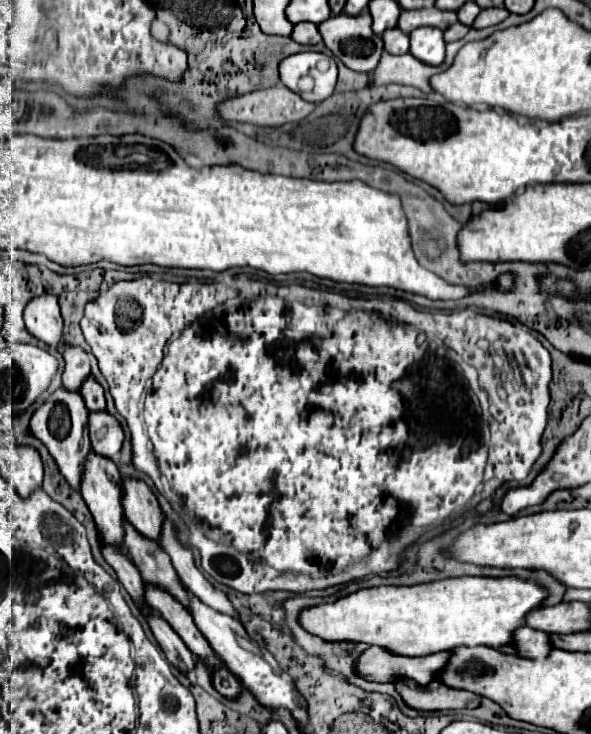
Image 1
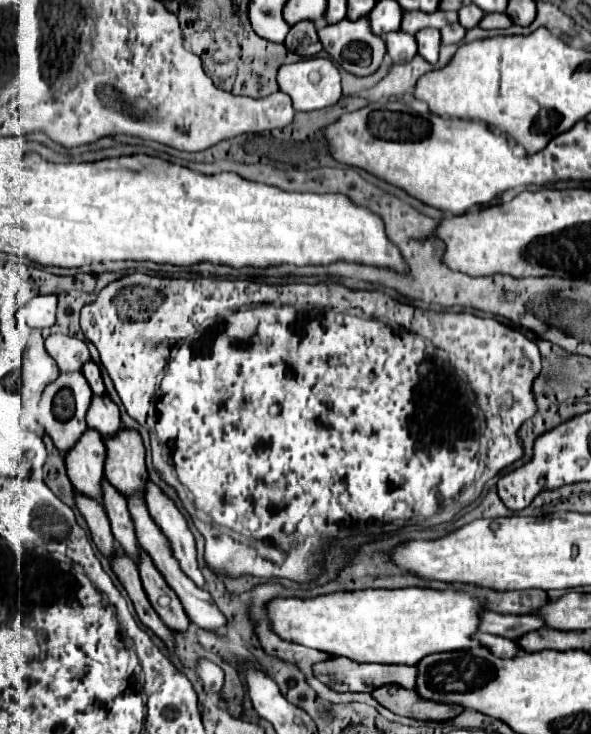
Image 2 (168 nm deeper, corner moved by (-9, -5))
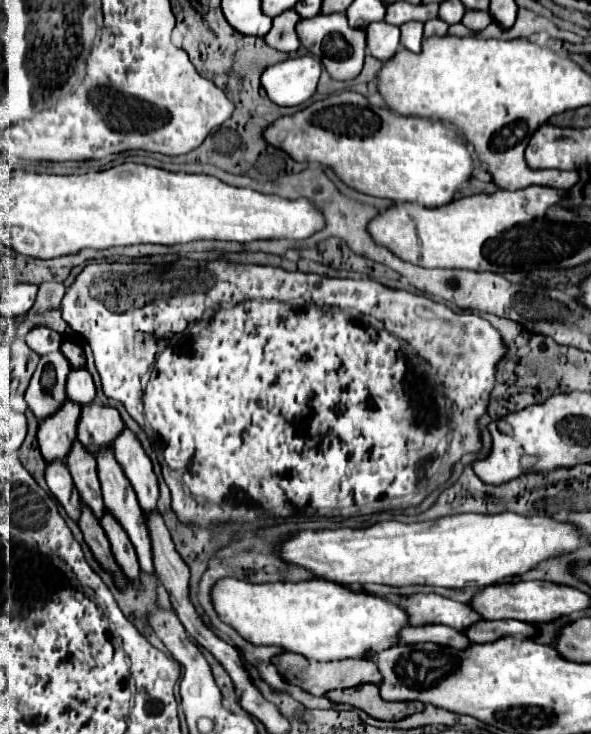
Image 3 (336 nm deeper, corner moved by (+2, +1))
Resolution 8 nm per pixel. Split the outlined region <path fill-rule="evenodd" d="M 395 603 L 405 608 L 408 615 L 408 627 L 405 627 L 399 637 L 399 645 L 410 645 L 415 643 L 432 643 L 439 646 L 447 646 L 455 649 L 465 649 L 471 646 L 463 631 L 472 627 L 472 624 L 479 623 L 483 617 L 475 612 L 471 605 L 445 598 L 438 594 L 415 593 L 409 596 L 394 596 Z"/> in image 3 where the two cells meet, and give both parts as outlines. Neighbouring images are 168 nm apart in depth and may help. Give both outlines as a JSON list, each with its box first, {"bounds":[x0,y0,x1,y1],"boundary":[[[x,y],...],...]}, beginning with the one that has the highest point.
[{"bounds":[393,593,483,631],"boundary":[[[435,593],[400,595],[394,596],[393,600],[405,608],[408,626],[441,624],[464,631],[483,619],[471,605]]]},{"bounds":[399,624,471,649],"boundary":[[[428,624],[422,626],[408,626],[399,633],[399,645],[415,643],[432,643],[455,649],[465,649],[471,646],[463,631],[451,629],[441,624]]]}]

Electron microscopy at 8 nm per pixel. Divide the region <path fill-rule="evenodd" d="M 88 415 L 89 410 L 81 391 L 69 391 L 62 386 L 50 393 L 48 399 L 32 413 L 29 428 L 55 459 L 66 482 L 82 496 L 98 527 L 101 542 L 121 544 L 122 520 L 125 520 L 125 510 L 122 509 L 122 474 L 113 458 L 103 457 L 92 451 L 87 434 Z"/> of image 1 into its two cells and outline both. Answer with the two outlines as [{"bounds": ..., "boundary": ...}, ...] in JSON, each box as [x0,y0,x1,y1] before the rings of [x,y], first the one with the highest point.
[{"bounds":[29,386,92,491],"boundary":[[[62,386],[48,395],[48,399],[32,413],[29,422],[31,433],[46,446],[66,482],[77,491],[81,485],[86,456],[92,452],[90,437],[87,434],[88,415],[89,410],[86,408],[81,391],[69,391]]]},{"bounds":[78,451,125,544],"boundary":[[[94,451],[86,456],[78,492],[94,518],[101,542],[105,544],[121,544],[122,542],[122,520],[125,520],[125,510],[122,509],[121,482],[122,474],[113,458],[103,457]]]}]

